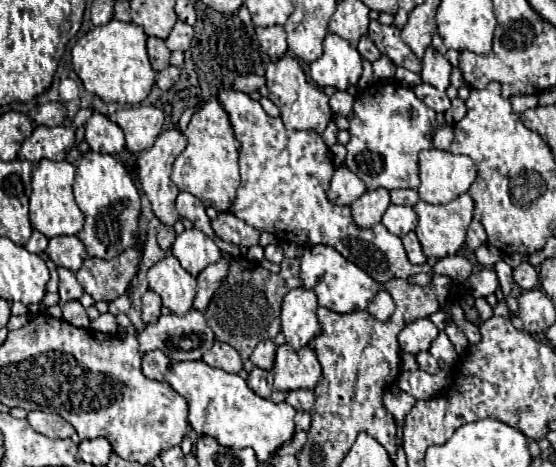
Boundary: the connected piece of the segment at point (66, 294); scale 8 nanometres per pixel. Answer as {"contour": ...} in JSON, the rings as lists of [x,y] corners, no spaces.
{"contour":[[[60,267],[58,269],[58,275],[60,275],[60,307],[66,303],[66,301],[72,301],[72,299],[80,299],[80,295],[84,293],[82,285],[76,281],[76,273],[70,271],[70,269],[64,269]]]}

